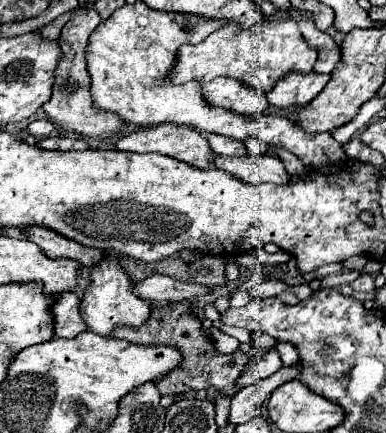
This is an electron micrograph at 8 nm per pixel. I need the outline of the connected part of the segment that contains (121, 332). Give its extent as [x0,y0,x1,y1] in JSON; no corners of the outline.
[110,304,250,398]

